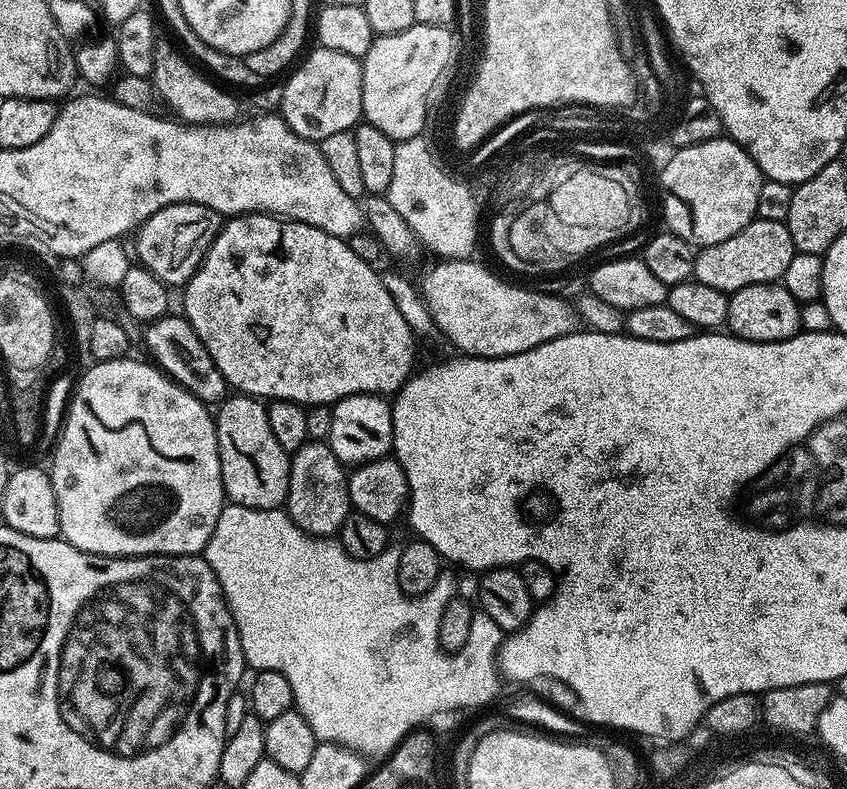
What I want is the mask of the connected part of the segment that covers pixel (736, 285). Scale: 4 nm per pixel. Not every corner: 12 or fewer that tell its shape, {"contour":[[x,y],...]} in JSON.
{"contour":[[757,218],[699,249],[695,279],[731,294],[779,281],[787,223]]}

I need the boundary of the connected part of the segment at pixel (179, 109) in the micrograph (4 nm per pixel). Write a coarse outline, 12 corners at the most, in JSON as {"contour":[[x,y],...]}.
{"contour":[[156,45],[150,81],[177,121],[231,124],[240,104]]}

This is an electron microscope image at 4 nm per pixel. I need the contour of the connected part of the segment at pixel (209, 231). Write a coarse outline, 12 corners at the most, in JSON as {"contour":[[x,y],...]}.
{"contour":[[167,204],[139,225],[136,256],[183,286],[222,227],[205,204]]}

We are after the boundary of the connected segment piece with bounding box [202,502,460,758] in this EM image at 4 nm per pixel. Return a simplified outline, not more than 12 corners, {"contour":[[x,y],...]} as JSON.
{"contour":[[283,507],[202,555],[245,665],[384,758],[452,700],[440,584]]}

